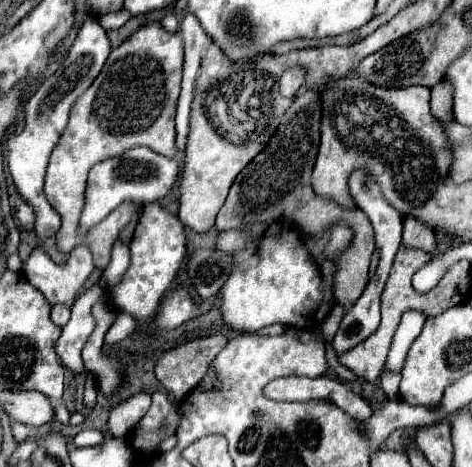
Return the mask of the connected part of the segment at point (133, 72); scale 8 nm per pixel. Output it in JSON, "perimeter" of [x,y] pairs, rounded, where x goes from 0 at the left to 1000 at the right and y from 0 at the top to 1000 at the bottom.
{"perimeter":[[[311,49],[254,99],[237,103],[203,176],[153,227],[148,261],[106,334],[93,398],[102,433],[131,463],[131,488],[119,505],[127,540],[148,540],[153,527],[182,518],[199,544],[199,570],[208,578],[229,570],[237,522],[254,505],[254,493],[280,471],[288,437],[254,437],[195,497],[169,501],[161,484],[178,441],[186,364],[199,351],[250,334],[284,313],[309,313],[326,325],[339,325],[343,334],[373,330],[369,248],[381,201],[386,133],[390,94],[381,73],[356,69],[335,51]]]}

